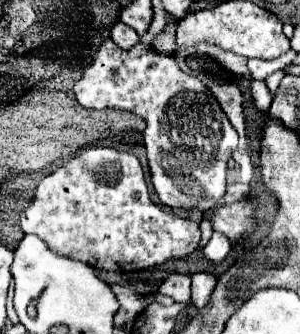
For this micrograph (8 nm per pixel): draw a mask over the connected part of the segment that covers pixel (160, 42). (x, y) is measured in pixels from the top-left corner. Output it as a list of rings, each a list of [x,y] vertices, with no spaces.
[[[171,19],[167,31],[155,37],[155,51],[157,53],[173,53],[175,51],[175,47],[177,47],[177,43],[175,43],[175,25],[177,25],[175,19]]]

